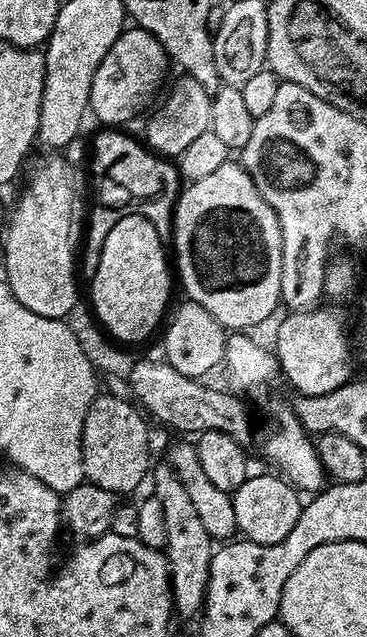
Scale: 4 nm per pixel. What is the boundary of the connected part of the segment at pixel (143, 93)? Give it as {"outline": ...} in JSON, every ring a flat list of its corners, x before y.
{"outline":[[139,28,125,29,118,40,114,40,110,52,102,56,98,72,94,72,94,84,90,84,88,101,91,113,96,113,97,120,104,122,100,124,112,128,119,127,119,122,130,121,155,96,167,66,170,66,170,59,153,34]]}

